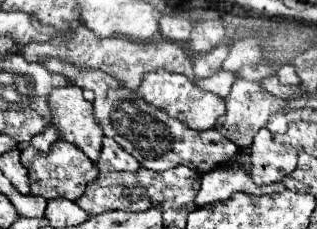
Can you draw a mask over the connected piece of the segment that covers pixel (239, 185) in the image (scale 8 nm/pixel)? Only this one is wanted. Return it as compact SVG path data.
M209 171L203 175L201 189L195 197L195 205L203 207L207 203L223 201L235 191L245 191L248 194L263 195L282 192L282 183L273 183L266 186L257 186L245 173L221 173L221 171Z

